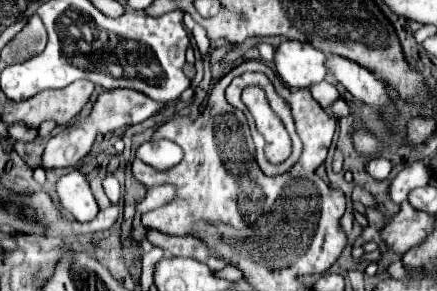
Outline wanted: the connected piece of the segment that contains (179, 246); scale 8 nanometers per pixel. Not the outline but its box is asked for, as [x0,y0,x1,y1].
[147,231,227,271]

